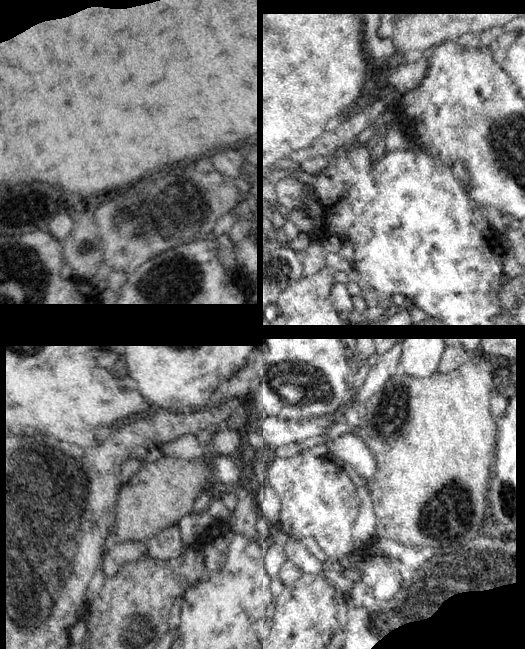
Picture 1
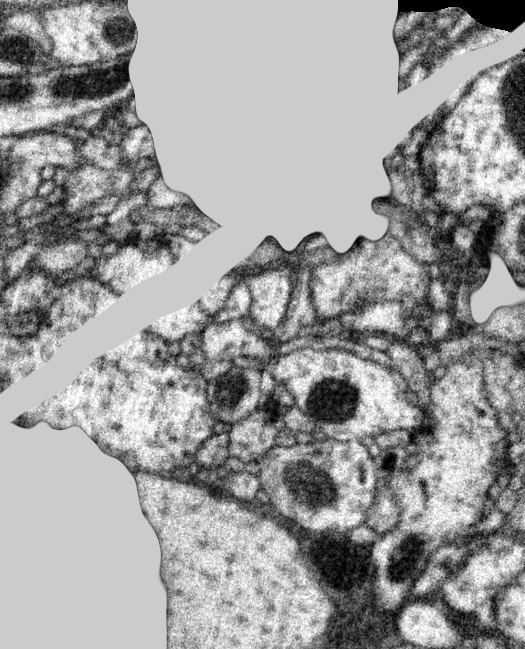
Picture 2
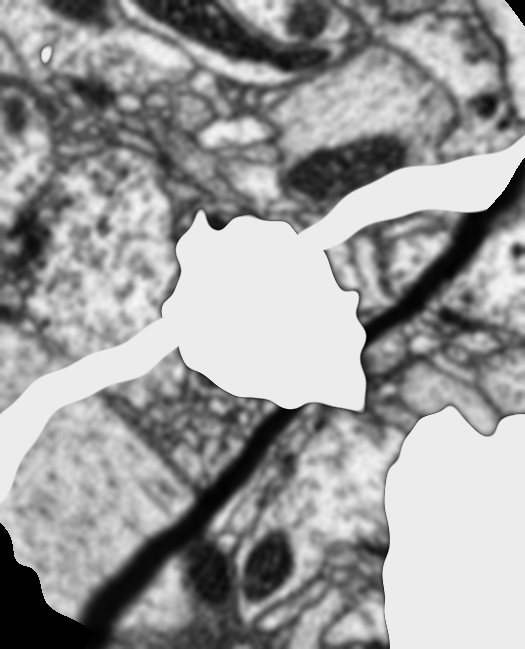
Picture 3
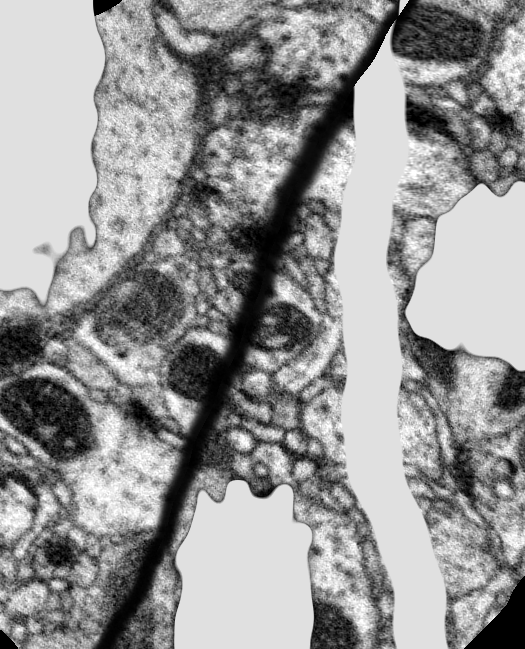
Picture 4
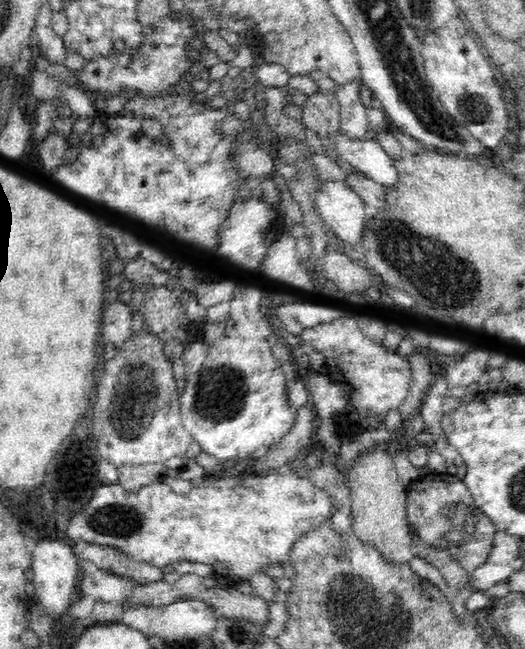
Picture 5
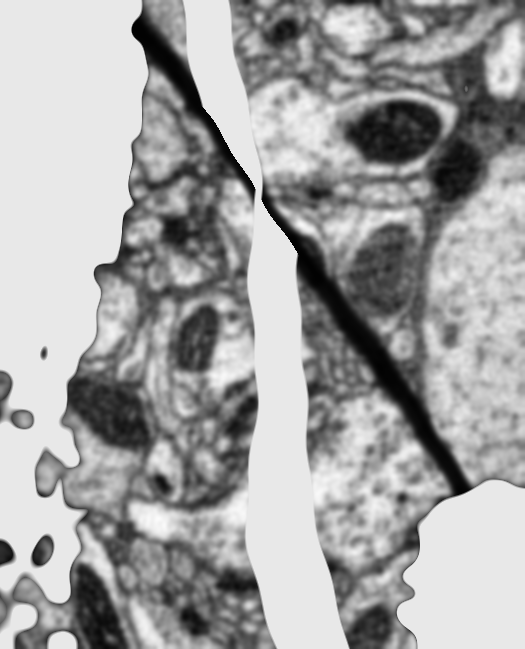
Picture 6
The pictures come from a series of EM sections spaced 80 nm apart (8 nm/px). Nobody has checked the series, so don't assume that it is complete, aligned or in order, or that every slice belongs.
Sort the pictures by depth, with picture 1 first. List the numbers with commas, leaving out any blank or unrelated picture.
1, 4, 6, 3, 5, 2

